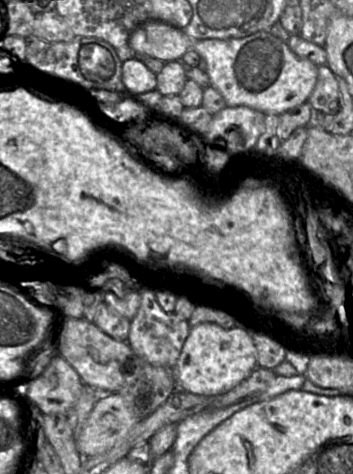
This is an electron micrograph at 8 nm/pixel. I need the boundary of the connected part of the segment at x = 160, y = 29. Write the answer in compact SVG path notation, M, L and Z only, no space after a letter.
M152 20L135 28L128 43L135 55L150 56L166 63L181 60L193 40L182 29Z

